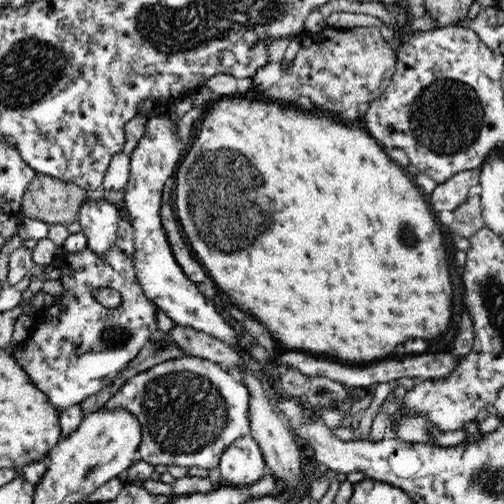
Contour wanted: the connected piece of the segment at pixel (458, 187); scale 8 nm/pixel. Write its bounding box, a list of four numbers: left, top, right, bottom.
[427,170,480,215]

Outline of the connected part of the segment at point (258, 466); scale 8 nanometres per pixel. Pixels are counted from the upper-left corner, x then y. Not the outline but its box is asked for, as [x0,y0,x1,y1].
[218,434,267,486]

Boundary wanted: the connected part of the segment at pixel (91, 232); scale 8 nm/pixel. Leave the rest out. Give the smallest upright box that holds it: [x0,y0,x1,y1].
[77,196,121,255]

